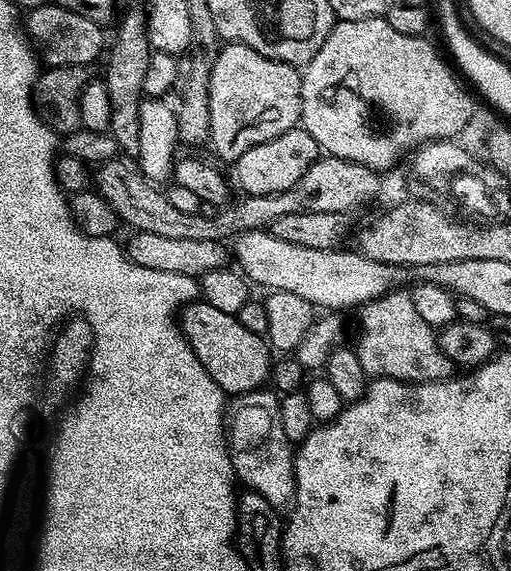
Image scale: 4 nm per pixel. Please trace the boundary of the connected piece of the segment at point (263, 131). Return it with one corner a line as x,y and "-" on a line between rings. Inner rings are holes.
227,43
223,47
222,52
216,58
216,66
212,66
212,74
210,75
210,139
209,147
214,147
215,152
222,160
233,162
240,158
240,154
244,154
244,150
252,150
252,146
260,146
264,142
268,142
272,138
276,138
280,134
287,132
289,128
295,127
302,119
302,72
295,65
285,64
279,60
272,58
264,58
264,54
256,54
256,50
252,50
243,44

